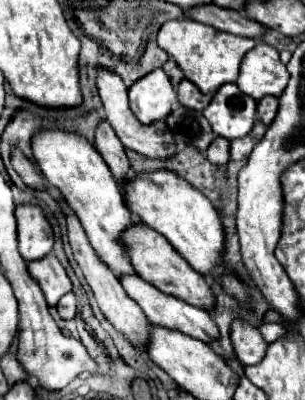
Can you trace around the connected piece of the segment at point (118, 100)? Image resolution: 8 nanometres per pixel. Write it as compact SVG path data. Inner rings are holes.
M100 70L98 72L98 92L100 92L102 104L104 104L106 120L114 128L114 132L120 138L120 142L124 144L124 148L134 150L134 152L138 152L146 158L170 158L170 156L176 154L176 142L174 142L174 136L172 136L166 122L156 122L156 124L144 126L134 116L134 112L128 106L128 90L126 90L124 82L120 80L120 76L116 76L112 72L106 72L106 70Z

